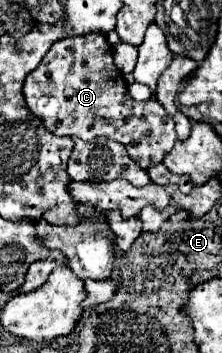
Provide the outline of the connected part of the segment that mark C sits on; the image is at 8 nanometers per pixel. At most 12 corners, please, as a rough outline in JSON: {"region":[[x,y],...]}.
{"region":[[102,34],[64,38],[24,82],[56,136],[112,138],[142,170],[176,144],[132,100]]}

